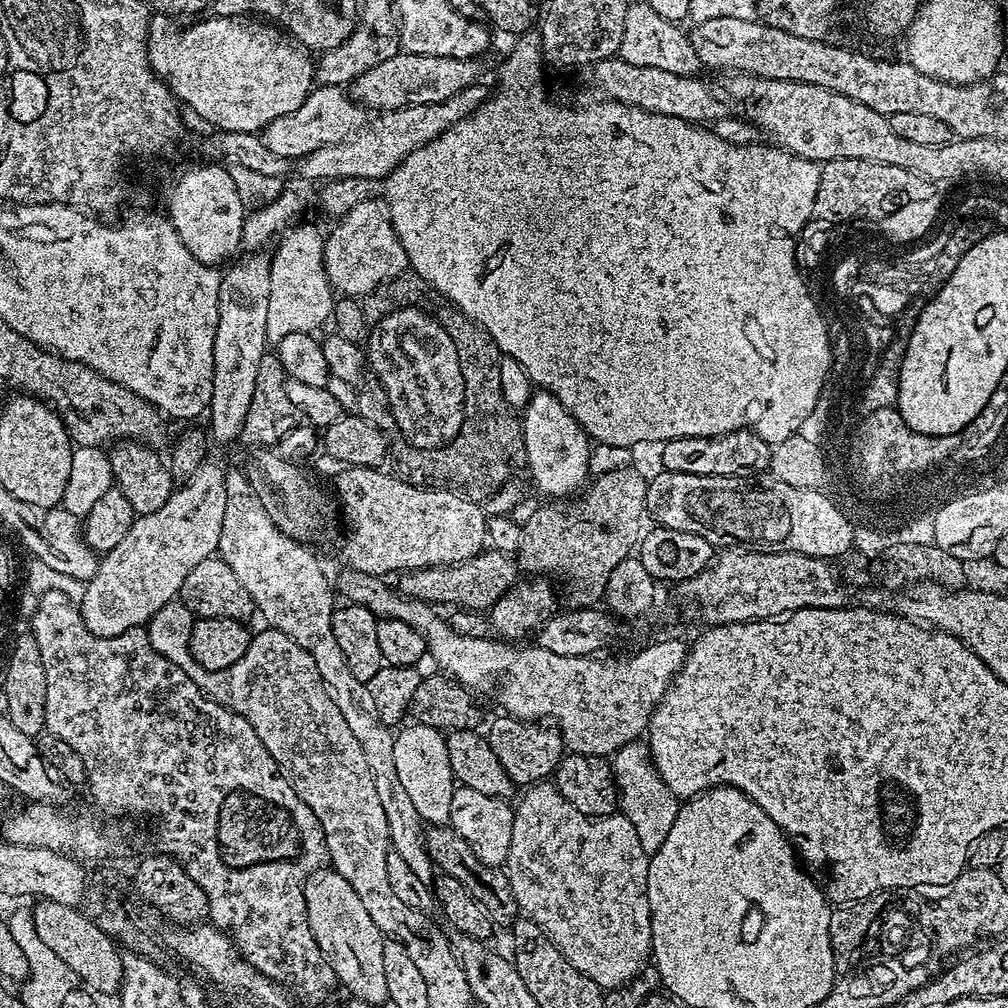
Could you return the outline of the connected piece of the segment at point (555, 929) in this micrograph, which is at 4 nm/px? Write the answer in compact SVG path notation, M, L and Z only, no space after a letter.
M541 782L533 784L527 789L528 792L520 800L520 805L515 805L512 814L512 833L510 834L510 854L506 865L506 875L512 893L516 899L516 907L527 919L534 921L545 934L558 946L558 950L586 978L590 978L602 990L610 988L621 988L629 980L636 979L640 974L641 968L649 963L650 953L652 951L652 923L650 922L650 902L646 894L646 878L648 877L648 862L650 853L642 850L642 842L638 842L638 830L628 821L623 814L613 814L610 816L584 816L566 798L562 798L560 791L556 789L555 783Z

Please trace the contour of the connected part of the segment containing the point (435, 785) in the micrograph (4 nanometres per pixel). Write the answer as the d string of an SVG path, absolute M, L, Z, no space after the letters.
M415 722L409 723L409 728L401 727L395 733L394 742L394 767L398 769L398 778L402 787L406 789L406 795L414 802L414 810L418 810L421 821L428 826L444 826L450 821L450 802L452 801L452 790L454 777L450 766L450 754L446 750L444 741L445 733L438 728L431 728L425 724Z

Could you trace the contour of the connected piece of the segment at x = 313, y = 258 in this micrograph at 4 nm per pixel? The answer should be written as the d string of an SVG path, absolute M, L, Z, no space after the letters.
M296 228L280 245L276 248L276 253L271 253L270 259L272 265L270 266L270 298L268 305L266 306L266 334L268 335L269 341L275 342L286 338L286 334L298 334L299 332L311 332L315 333L316 328L320 328L325 323L329 323L330 317L332 315L332 306L334 303L334 289L330 281L328 280L328 275L324 270L324 241L322 239L321 233L316 233L312 228Z

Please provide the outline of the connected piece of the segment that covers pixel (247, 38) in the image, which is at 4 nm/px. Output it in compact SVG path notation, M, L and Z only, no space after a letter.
M156 14L149 19L148 64L180 104L194 107L221 133L259 133L267 124L274 122L274 118L282 118L282 114L298 110L298 106L302 106L311 94L314 87L313 53L275 23L251 15L209 15L189 23L192 24L189 28L179 28L176 24L179 23L170 16Z

